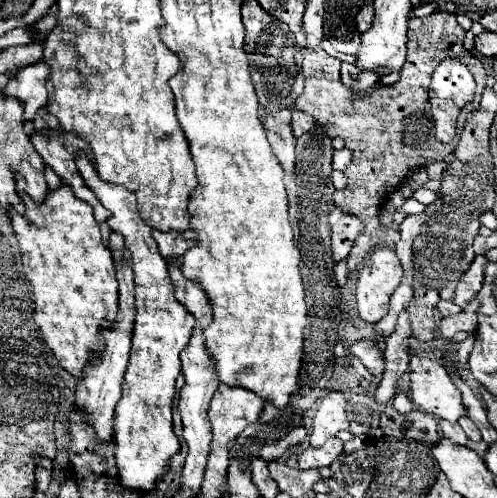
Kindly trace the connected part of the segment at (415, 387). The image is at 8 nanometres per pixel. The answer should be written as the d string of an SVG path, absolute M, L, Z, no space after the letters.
M410 353L410 383L412 403L420 411L452 423L466 415L462 395L440 361Z

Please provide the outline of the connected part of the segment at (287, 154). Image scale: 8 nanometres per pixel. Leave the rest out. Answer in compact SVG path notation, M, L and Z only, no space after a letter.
M282 109L278 113L266 113L264 115L264 127L268 133L270 147L274 155L278 157L280 165L284 167L286 173L294 169L294 143L296 137L290 127L290 115L288 109Z

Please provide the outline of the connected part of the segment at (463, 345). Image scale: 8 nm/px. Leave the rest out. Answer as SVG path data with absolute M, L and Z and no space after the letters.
M471 333L471 335L466 338L466 341L460 342L460 345L458 345L458 361L462 363L462 365L466 365L468 363L468 355L470 355L470 351L472 351L474 346L475 337Z

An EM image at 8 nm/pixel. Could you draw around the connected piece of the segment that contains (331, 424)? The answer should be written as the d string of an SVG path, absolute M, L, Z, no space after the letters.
M332 391L322 399L320 407L316 409L308 441L312 447L320 447L338 431L348 429L348 425L350 423L346 413L346 397L340 391Z

